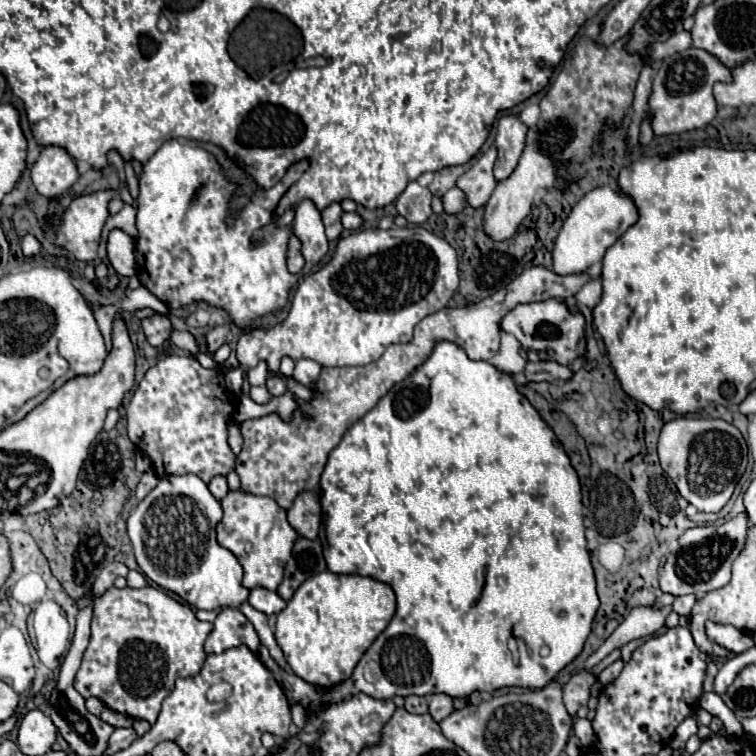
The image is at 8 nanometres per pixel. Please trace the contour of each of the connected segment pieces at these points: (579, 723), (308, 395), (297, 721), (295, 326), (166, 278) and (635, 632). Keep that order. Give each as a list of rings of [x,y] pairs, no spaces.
[[[574,719],[574,735],[580,739],[582,747],[590,747],[594,743],[594,729],[588,719]]]
[[[286,379],[286,383],[288,383],[288,389],[294,391],[302,401],[308,401],[310,403],[314,399],[314,391],[310,391],[308,387],[302,387],[302,385],[294,383],[294,379]]]
[[[294,703],[294,705],[292,705],[292,721],[294,721],[294,725],[296,725],[300,731],[306,729],[306,711],[304,711],[302,703]]]
[[[392,227],[388,231],[382,231],[382,229],[364,229],[364,231],[358,231],[358,233],[352,233],[352,235],[346,235],[338,241],[338,247],[336,247],[336,253],[332,257],[332,261],[322,267],[320,271],[308,275],[300,285],[298,285],[298,291],[294,293],[294,299],[292,299],[292,309],[286,317],[286,321],[282,325],[276,325],[274,329],[270,331],[264,331],[264,329],[254,329],[254,331],[248,331],[240,337],[238,341],[238,349],[236,349],[236,355],[238,355],[238,361],[244,365],[244,367],[254,367],[260,359],[268,363],[268,369],[274,373],[274,377],[268,379],[268,391],[272,395],[276,395],[276,373],[278,373],[278,367],[280,367],[280,359],[282,357],[292,357],[294,361],[298,359],[314,359],[318,361],[320,365],[324,367],[346,367],[346,365],[366,365],[366,363],[372,363],[376,359],[382,357],[384,349],[390,345],[390,343],[410,343],[412,341],[412,331],[414,327],[428,315],[432,313],[438,313],[440,309],[444,309],[448,305],[448,301],[452,299],[454,291],[458,289],[458,281],[460,281],[460,271],[458,271],[458,255],[456,251],[446,243],[446,239],[426,231],[424,227],[404,227],[404,229],[398,229],[398,227]]]
[[[170,139],[144,163],[138,177],[138,209],[136,209],[136,275],[140,283],[156,295],[160,301],[170,305],[170,309],[180,309],[196,301],[204,301],[212,307],[224,309],[236,327],[242,331],[250,329],[252,323],[268,313],[280,313],[286,303],[290,289],[298,283],[298,275],[286,269],[286,243],[288,227],[278,227],[274,211],[284,197],[284,193],[300,179],[300,175],[310,167],[308,159],[294,163],[284,179],[270,189],[256,189],[244,209],[238,211],[234,223],[228,225],[226,219],[232,217],[230,201],[236,195],[238,185],[232,183],[218,163],[218,159],[196,144],[184,144],[178,139]]]
[[[636,607],[636,609],[632,609],[632,613],[626,617],[626,621],[604,641],[604,645],[594,655],[588,657],[586,660],[586,669],[591,670],[608,653],[612,653],[614,649],[620,649],[628,641],[658,631],[664,625],[664,621],[666,621],[666,617],[668,617],[670,611],[672,611],[672,607],[666,607],[662,611],[654,611],[650,607]]]

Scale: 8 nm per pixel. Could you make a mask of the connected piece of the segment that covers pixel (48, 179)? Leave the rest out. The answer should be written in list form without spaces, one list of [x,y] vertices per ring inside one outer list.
[[[48,145],[30,167],[30,173],[38,193],[44,197],[58,197],[80,177],[74,157],[58,145]]]

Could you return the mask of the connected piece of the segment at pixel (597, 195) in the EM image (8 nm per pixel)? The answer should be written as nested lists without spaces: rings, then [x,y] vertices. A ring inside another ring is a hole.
[[[596,187],[588,195],[584,195],[568,215],[562,225],[562,231],[554,245],[554,265],[552,269],[558,275],[580,273],[586,271],[590,265],[602,261],[606,249],[616,243],[628,227],[638,221],[638,209],[630,195],[624,195],[618,187]]]

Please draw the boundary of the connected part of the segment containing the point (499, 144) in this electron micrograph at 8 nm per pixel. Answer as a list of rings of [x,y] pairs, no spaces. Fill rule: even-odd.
[[[506,115],[498,123],[498,133],[496,133],[496,149],[498,149],[498,159],[494,163],[494,179],[506,181],[512,171],[518,167],[520,155],[526,145],[526,127],[520,121],[518,115]]]

